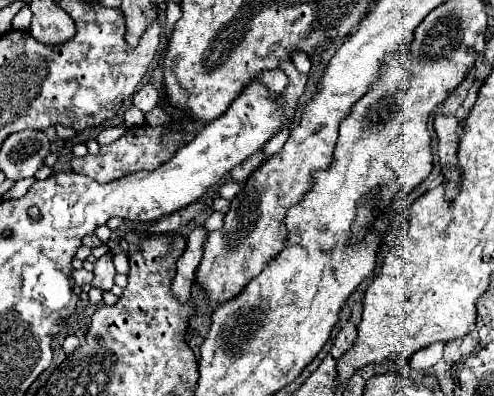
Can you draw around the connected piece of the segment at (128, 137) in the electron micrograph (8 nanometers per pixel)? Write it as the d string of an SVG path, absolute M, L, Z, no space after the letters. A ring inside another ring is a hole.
M141 124L141 126L133 126L129 128L119 140L115 140L113 144L101 146L99 154L87 154L83 158L75 158L71 160L73 172L81 174L81 176L89 176L93 180L97 180L99 184L117 180L125 174L131 174L135 170L155 170L159 168L163 162L171 160L175 156L175 152L191 142L197 134L195 132L183 132L183 130L173 130L169 126L149 126L149 124Z

